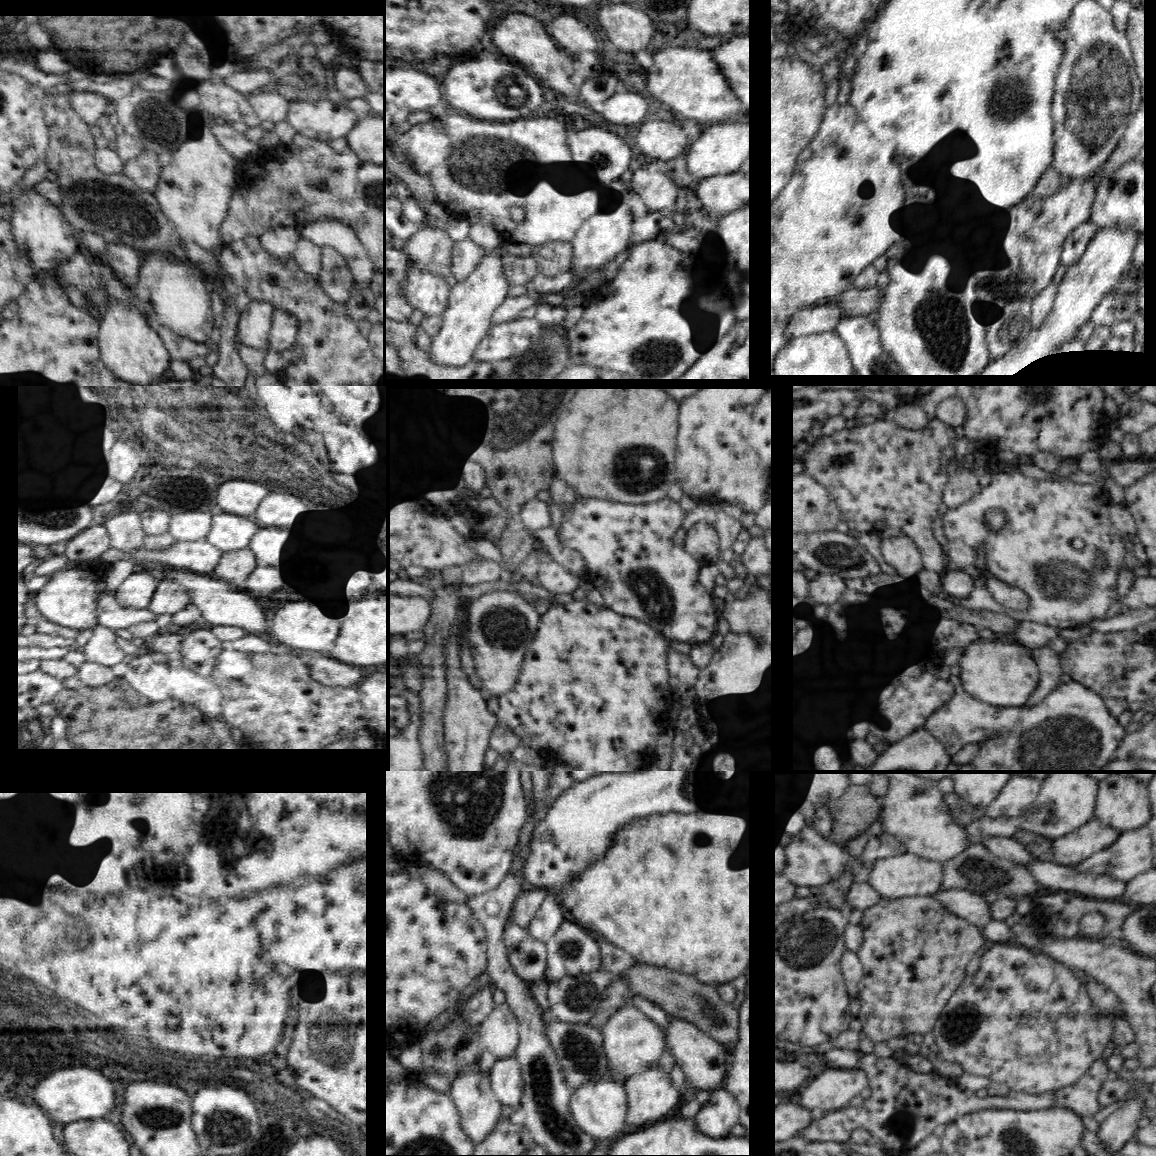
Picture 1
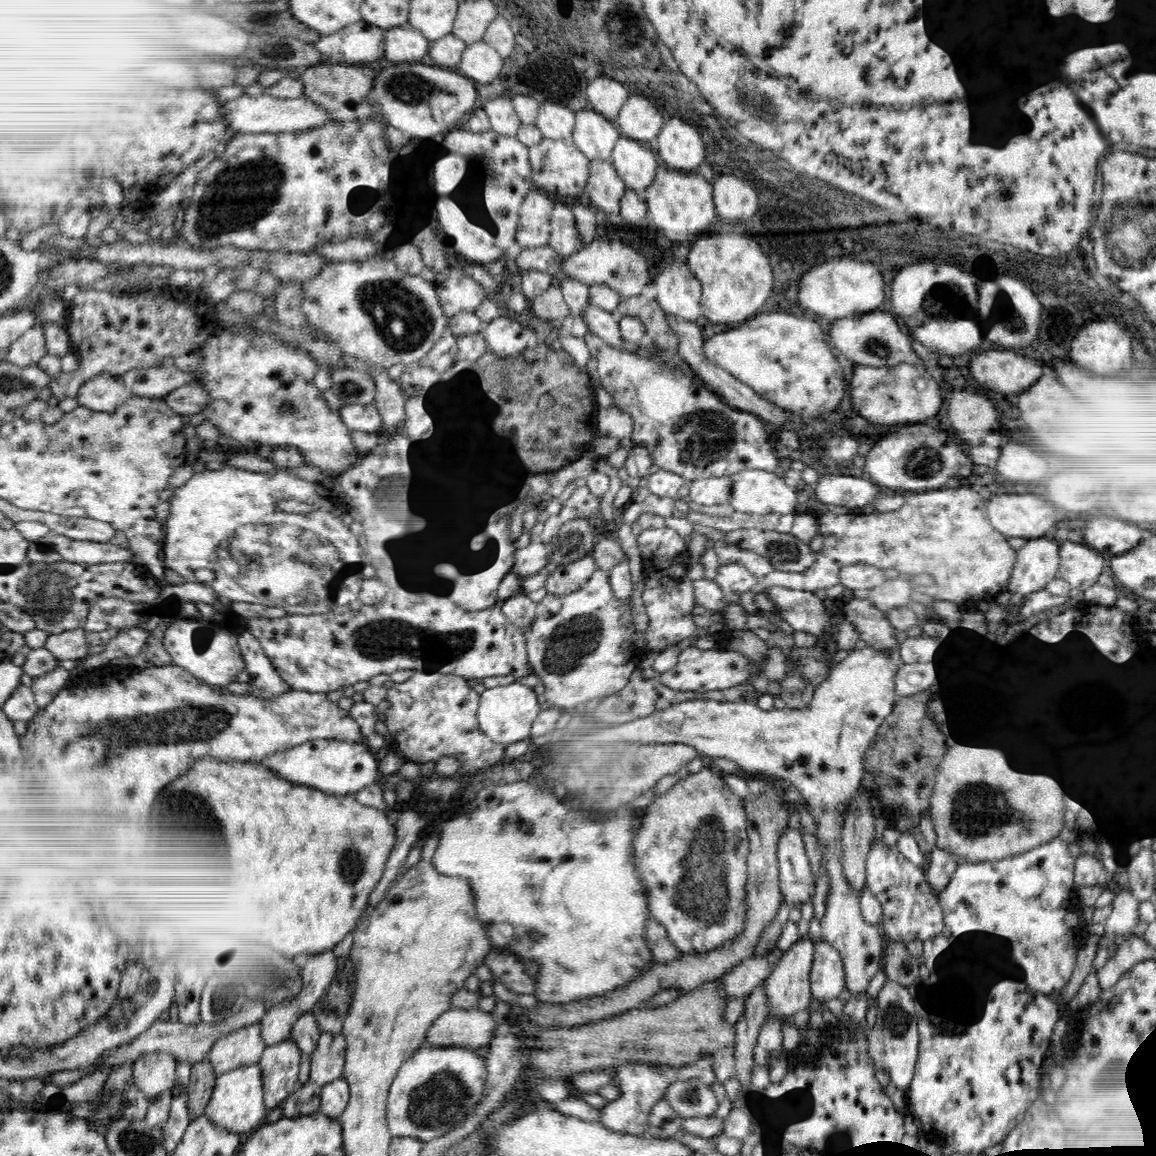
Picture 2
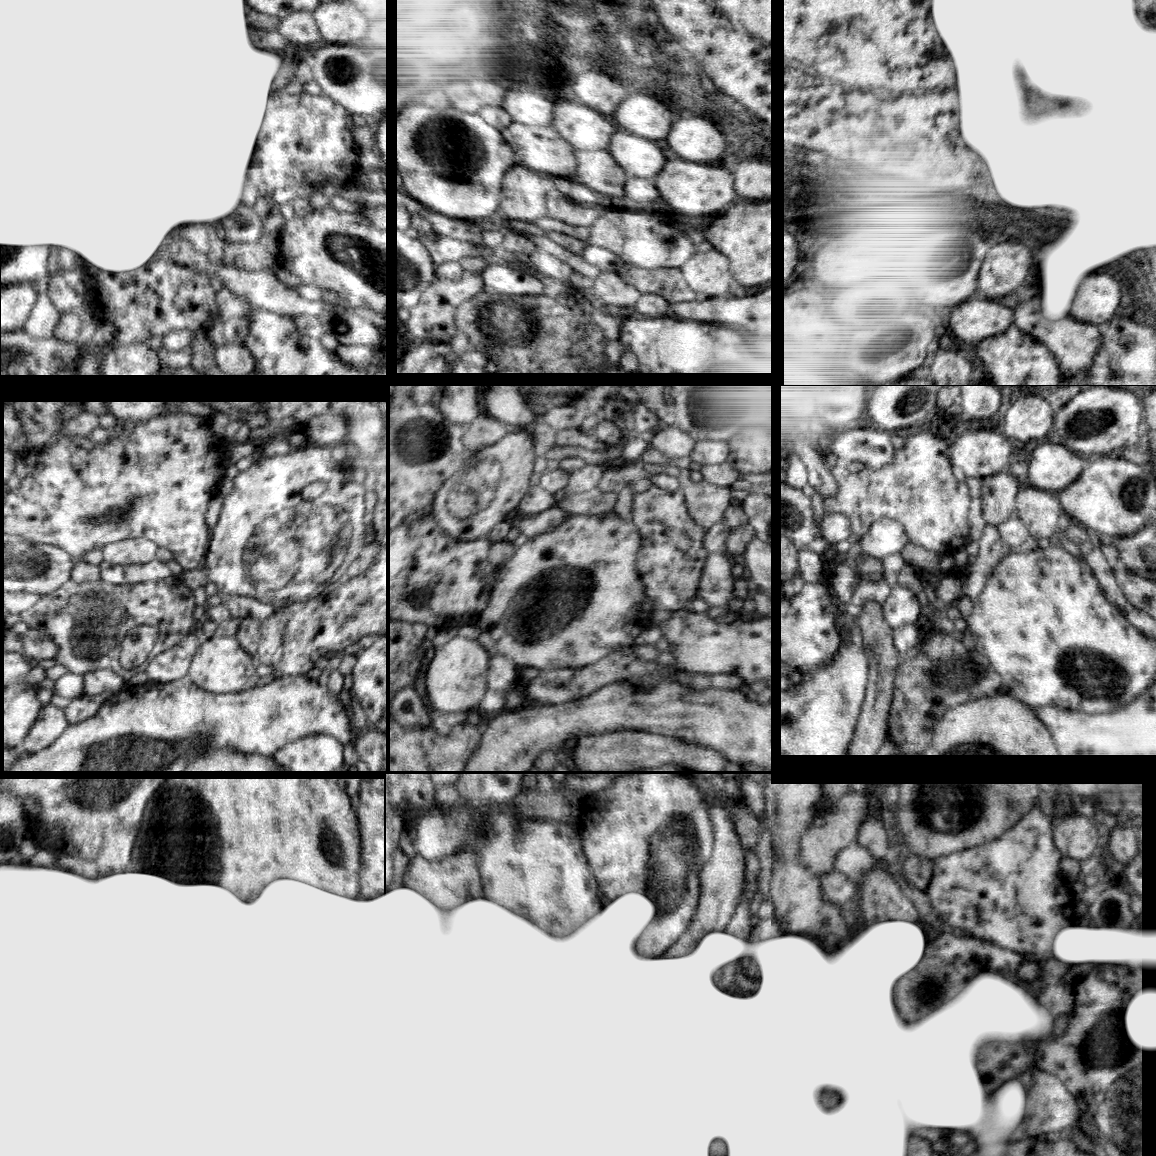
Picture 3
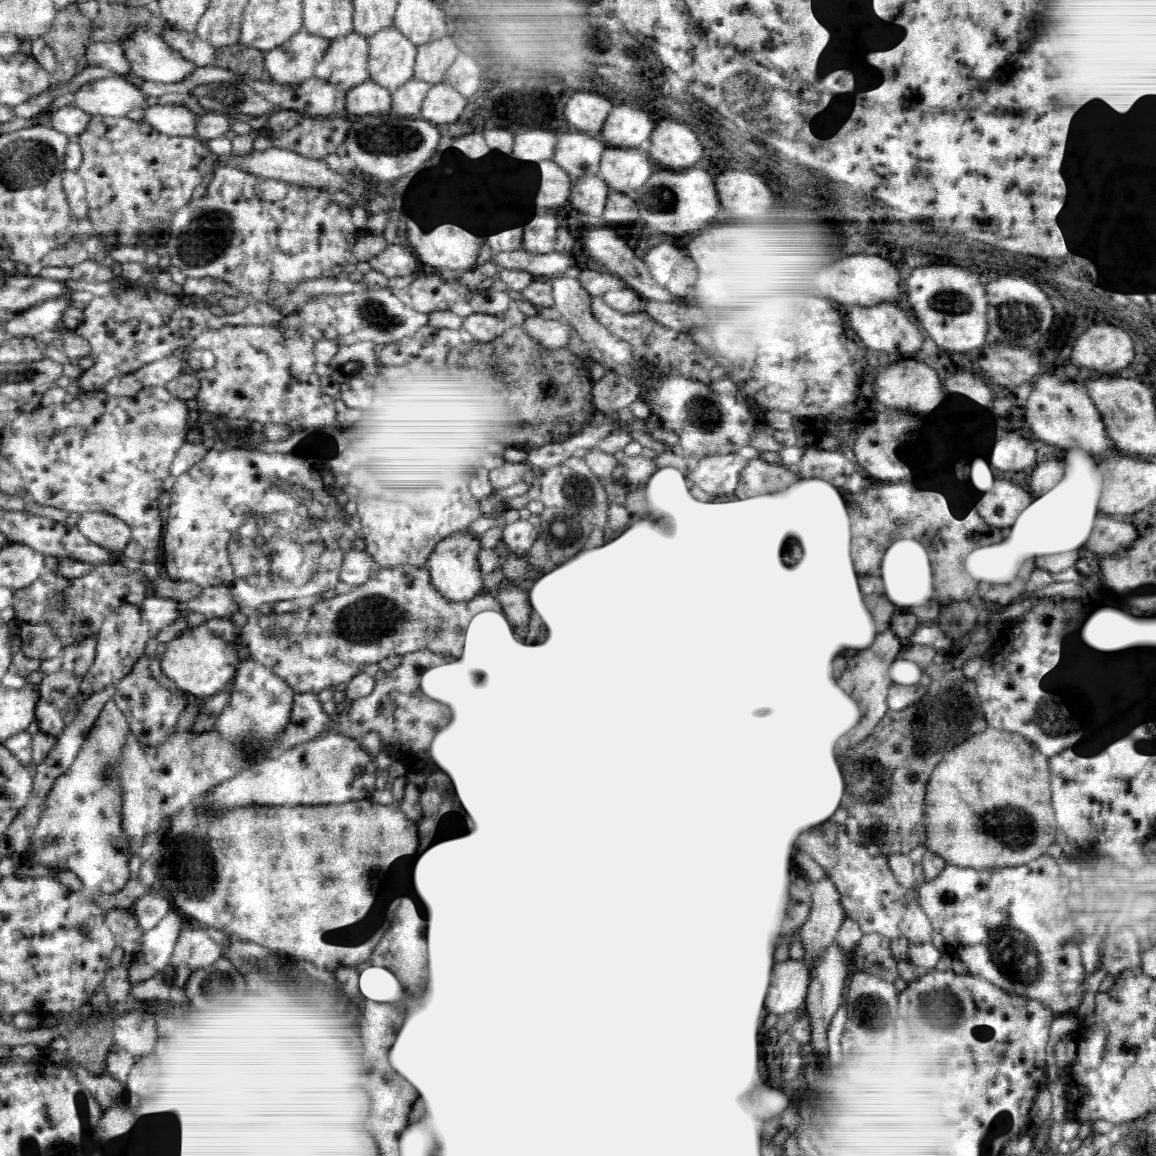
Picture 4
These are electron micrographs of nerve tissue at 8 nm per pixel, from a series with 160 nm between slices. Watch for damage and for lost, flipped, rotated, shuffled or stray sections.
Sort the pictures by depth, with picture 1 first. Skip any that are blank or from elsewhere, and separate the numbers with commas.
1, 4, 2, 3

